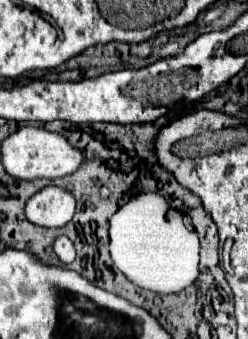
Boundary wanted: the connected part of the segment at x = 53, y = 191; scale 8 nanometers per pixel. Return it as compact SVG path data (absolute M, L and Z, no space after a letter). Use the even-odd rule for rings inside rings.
M46 185L26 203L26 219L40 227L64 227L76 212L74 195L58 185Z

